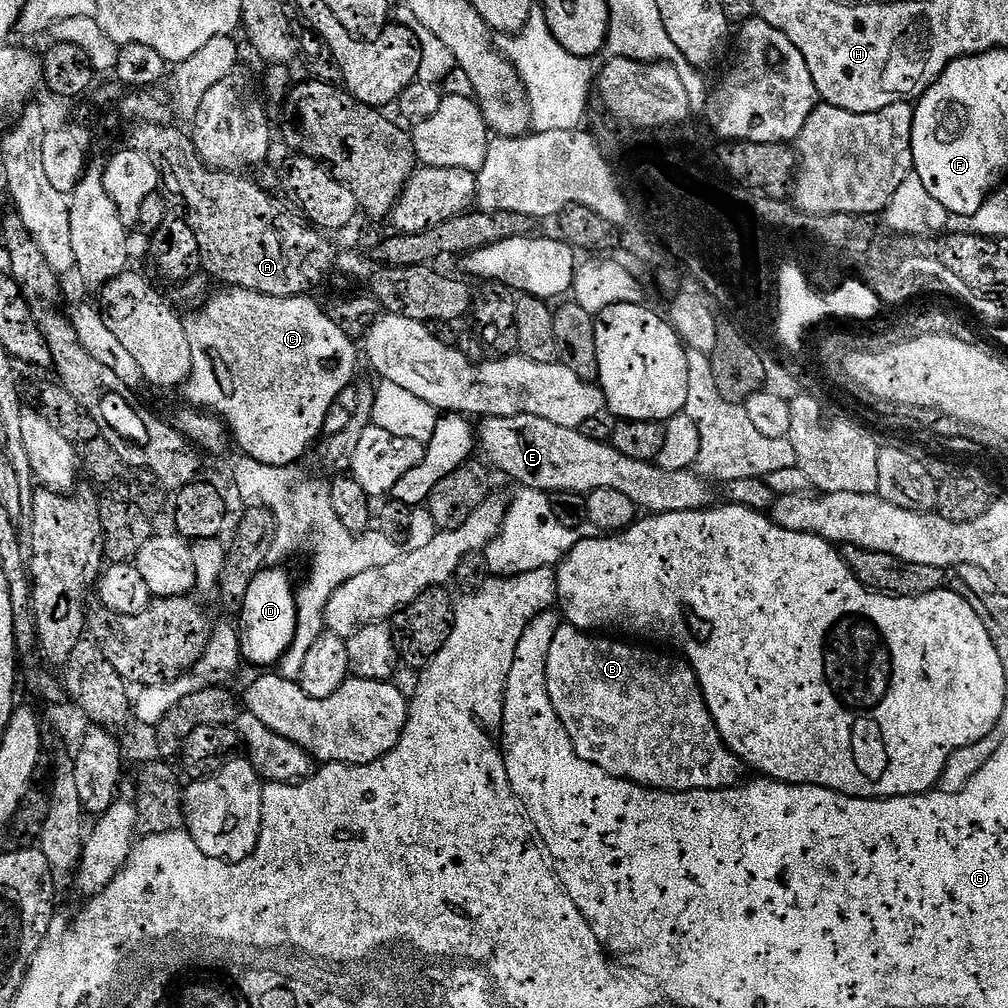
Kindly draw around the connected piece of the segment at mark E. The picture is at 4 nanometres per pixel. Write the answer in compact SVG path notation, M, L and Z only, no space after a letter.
M489 416L481 419L480 448L493 469L505 472L512 480L524 484L525 489L553 494L552 492L581 492L587 494L605 488L626 494L637 509L648 514L661 512L703 512L713 507L712 488L703 475L695 471L671 472L662 470L653 462L638 462L618 454L611 443L591 440L583 431L554 426L546 418L521 416Z

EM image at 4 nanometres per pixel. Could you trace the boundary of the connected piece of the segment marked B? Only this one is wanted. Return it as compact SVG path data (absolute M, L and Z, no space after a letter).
M564 622L554 634L554 642L550 644L547 666L548 693L566 734L576 747L576 753L582 758L586 758L586 762L596 764L602 770L606 770L611 776L632 780L646 788L660 788L663 792L689 792L699 788L718 792L721 788L737 787L743 781L740 779L743 778L744 772L746 773L746 765L724 743L724 738L704 701L704 691L700 688L700 680L696 677L696 671L693 670L687 659L681 658L679 655L677 655L678 657L663 656L662 653L655 652L652 648L639 648L636 644L623 644L620 640L607 640L604 636L607 635L593 634L591 631L575 628L572 624Z

